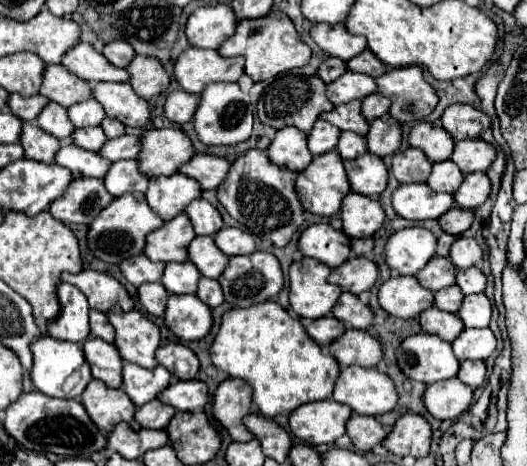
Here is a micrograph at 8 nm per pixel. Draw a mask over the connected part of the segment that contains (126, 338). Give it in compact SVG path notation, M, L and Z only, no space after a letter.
M112 307L108 311L108 319L116 329L116 341L120 355L124 361L136 363L146 369L158 367L154 359L156 349L160 347L160 329L140 311L122 311L120 307Z

